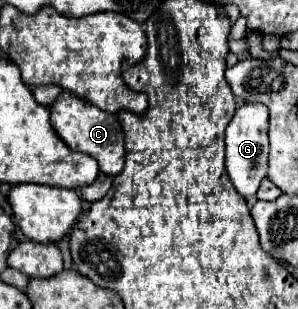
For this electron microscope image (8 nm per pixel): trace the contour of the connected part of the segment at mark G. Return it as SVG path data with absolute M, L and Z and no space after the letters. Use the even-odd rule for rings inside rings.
M242 102L236 110L236 116L226 128L226 158L224 168L228 178L240 196L254 196L260 182L266 178L268 168L268 108L264 104L246 104Z

